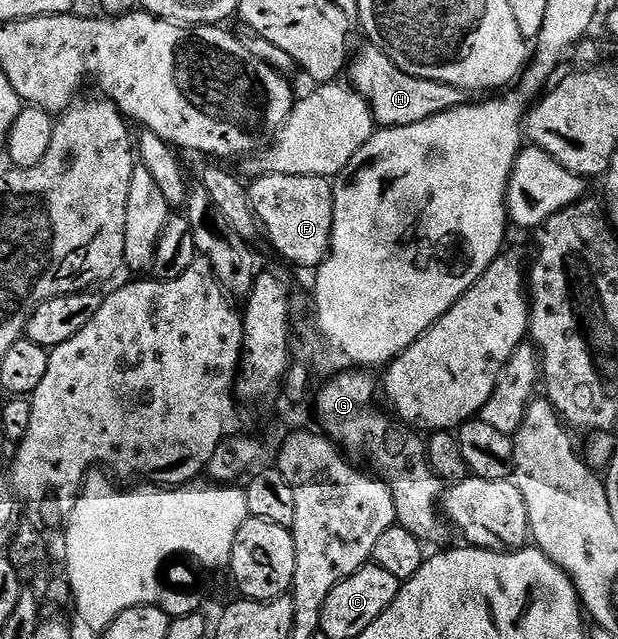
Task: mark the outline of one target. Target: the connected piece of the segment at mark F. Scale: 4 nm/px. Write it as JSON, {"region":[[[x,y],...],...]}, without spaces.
{"region":[[[263,173],[252,178],[247,185],[249,206],[257,216],[257,224],[263,230],[263,237],[273,244],[273,249],[285,261],[298,265],[301,269],[316,270],[329,256],[329,244],[333,238],[333,186],[328,177],[312,177],[311,175],[279,175]]]}

